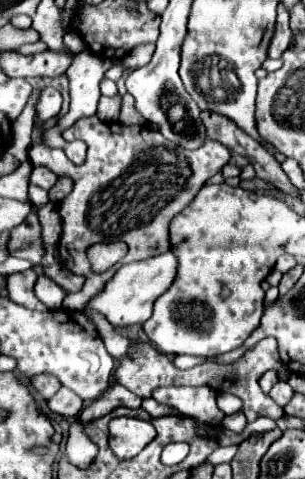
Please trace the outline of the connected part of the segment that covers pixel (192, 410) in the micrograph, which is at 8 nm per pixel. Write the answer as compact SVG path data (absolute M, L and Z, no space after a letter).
M160 387L153 391L152 398L158 403L176 408L180 414L198 418L200 422L220 424L224 414L216 406L216 392L210 388Z

